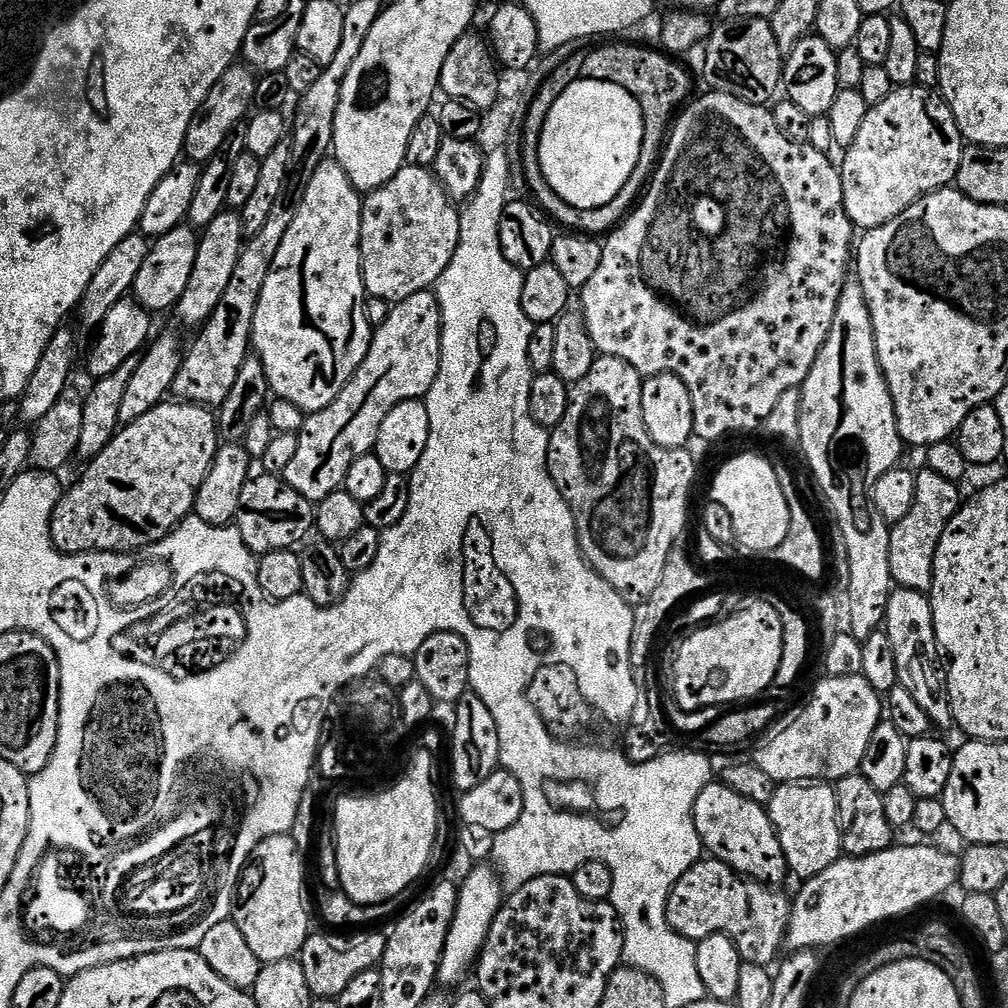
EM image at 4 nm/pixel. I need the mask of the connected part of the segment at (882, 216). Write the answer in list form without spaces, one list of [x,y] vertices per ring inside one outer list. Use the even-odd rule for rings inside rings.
[[[928,86],[893,87],[887,96],[869,107],[854,142],[847,145],[844,164],[839,165],[844,191],[844,213],[860,230],[885,224],[891,216],[897,216],[924,193],[951,185],[960,169],[965,147],[954,114],[939,91]]]

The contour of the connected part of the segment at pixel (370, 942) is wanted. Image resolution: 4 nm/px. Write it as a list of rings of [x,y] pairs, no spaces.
[[[316,930],[309,935],[308,941],[302,946],[298,959],[302,966],[302,974],[306,974],[306,986],[310,986],[313,997],[339,998],[342,990],[346,990],[346,986],[348,986],[358,974],[379,965],[380,959],[384,957],[388,938],[383,931],[381,933],[372,932],[376,930],[356,930],[351,934],[341,934],[336,930],[324,931],[328,932],[319,932],[319,930]]]

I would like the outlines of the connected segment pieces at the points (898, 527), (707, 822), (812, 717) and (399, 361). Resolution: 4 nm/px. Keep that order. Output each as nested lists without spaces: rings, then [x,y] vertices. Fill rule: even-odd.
[[[930,467],[916,472],[914,486],[914,502],[910,510],[900,521],[891,525],[890,538],[890,574],[893,581],[901,588],[918,590],[925,594],[931,593],[936,578],[934,554],[938,542],[942,538],[942,530],[948,519],[962,503],[962,495],[957,481],[947,480]]]
[[[710,782],[698,794],[692,813],[700,843],[712,851],[709,853],[715,859],[724,861],[742,876],[761,882],[780,882],[776,880],[789,875],[782,842],[765,805],[742,798],[742,794],[730,790],[723,782]]]
[[[864,674],[825,675],[801,708],[785,711],[779,720],[773,720],[760,733],[750,756],[751,763],[766,770],[774,782],[835,782],[843,776],[859,773],[870,734],[874,734],[882,719],[882,696],[866,677]]]
[[[429,290],[410,294],[410,298],[399,300],[387,309],[388,317],[379,325],[375,325],[372,341],[368,347],[366,358],[358,366],[358,370],[346,382],[346,386],[322,410],[311,413],[305,419],[304,429],[298,434],[298,450],[290,461],[290,466],[282,474],[282,478],[298,494],[308,500],[318,502],[331,492],[343,489],[346,470],[354,463],[354,458],[373,451],[376,447],[378,430],[382,426],[382,418],[390,414],[394,406],[403,400],[418,400],[427,396],[440,365],[440,303],[436,301],[435,291]]]

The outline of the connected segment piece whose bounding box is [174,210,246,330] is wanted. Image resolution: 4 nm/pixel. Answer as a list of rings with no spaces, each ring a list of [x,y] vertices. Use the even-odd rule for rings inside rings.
[[[225,210],[210,222],[210,226],[202,229],[196,246],[194,266],[190,270],[190,280],[186,282],[186,290],[182,290],[182,296],[176,303],[174,315],[188,328],[199,329],[214,314],[214,306],[222,302],[222,294],[226,291],[226,285],[234,274],[234,266],[238,266],[240,249],[244,247],[246,237],[244,223],[240,221],[235,211]]]

